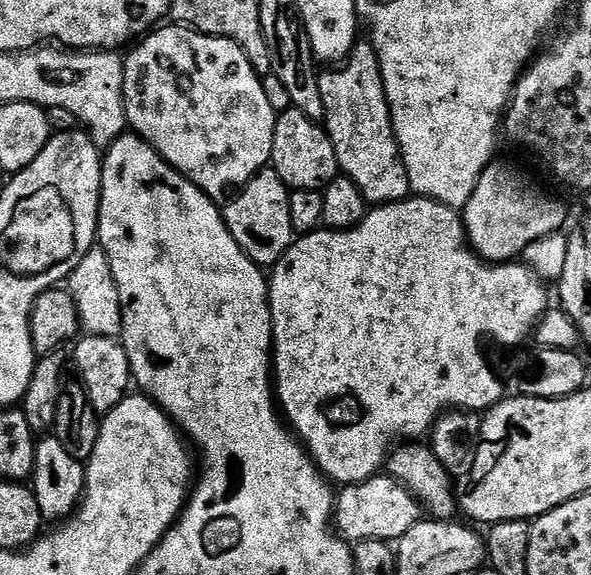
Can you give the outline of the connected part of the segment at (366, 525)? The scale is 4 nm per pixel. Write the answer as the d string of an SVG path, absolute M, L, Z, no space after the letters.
M378 475L359 485L346 485L336 494L333 507L333 525L346 542L356 543L367 539L379 539L395 543L417 521L422 520L423 510L414 497L394 477Z

